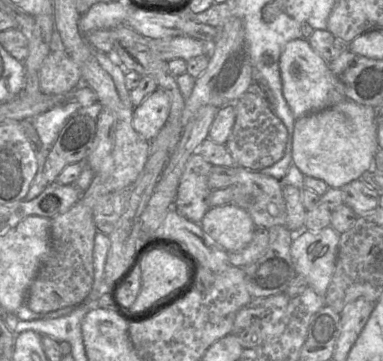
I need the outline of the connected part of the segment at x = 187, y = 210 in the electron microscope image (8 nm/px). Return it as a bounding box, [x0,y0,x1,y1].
[174,153,212,223]

